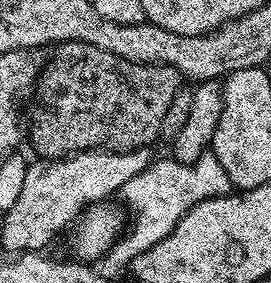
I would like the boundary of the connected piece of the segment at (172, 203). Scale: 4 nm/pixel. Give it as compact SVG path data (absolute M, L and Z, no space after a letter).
M210 153L202 155L193 164L176 163L174 158L166 158L148 167L143 172L141 181L127 184L121 192L122 198L127 198L127 203L135 214L135 224L128 235L126 232L115 246L110 248L109 256L111 255L115 263L130 264L141 253L153 249L157 241L169 237L177 221L181 221L181 217L193 205L206 199L216 199L218 195L228 194L232 190L225 169L221 169L221 165Z

